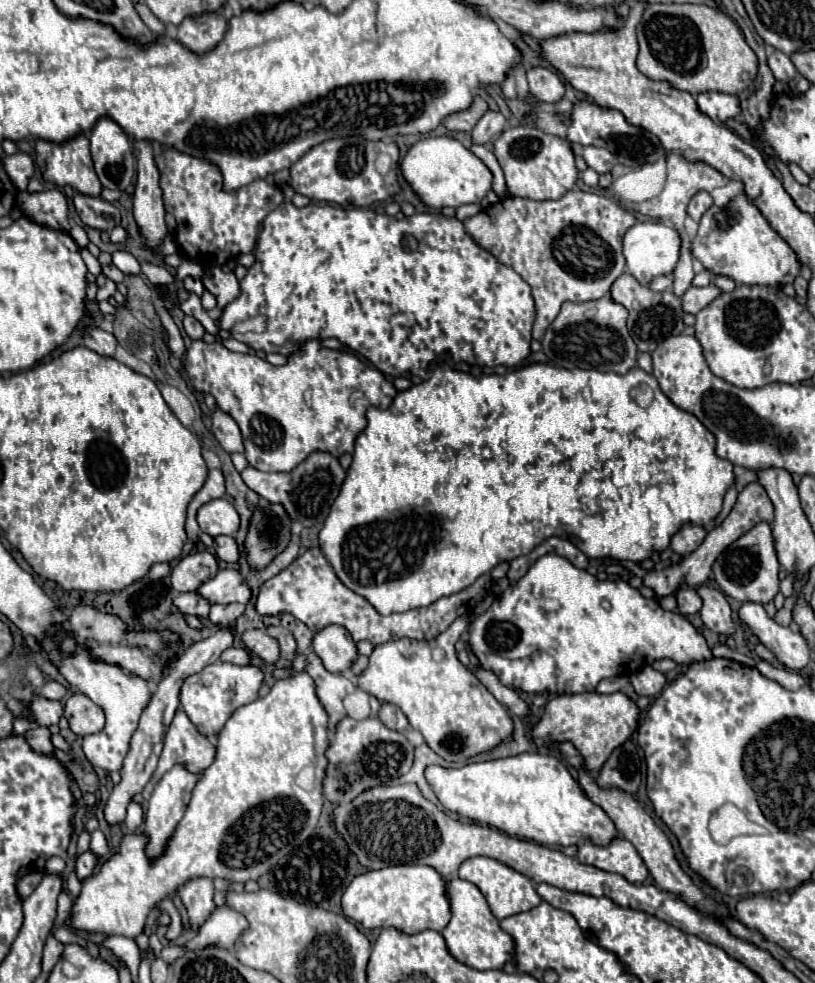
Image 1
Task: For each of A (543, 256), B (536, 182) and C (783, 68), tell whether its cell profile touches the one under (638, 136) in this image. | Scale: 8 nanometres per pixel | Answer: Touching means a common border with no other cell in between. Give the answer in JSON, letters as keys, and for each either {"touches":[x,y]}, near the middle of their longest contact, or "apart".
{"A":"apart","B":{"touches":[569,142]},"C":"apart"}

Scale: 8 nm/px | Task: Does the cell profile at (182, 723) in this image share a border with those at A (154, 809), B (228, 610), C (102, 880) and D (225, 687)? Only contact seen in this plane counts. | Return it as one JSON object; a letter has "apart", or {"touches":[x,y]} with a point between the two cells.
{"A":{"touches":[169,769]},"B":"apart","C":{"touches":[212,760]},"D":{"touches":[193,723]}}

